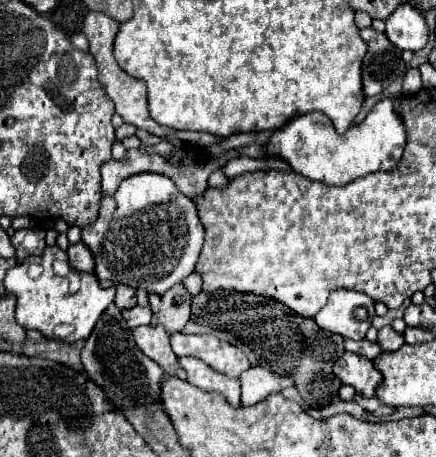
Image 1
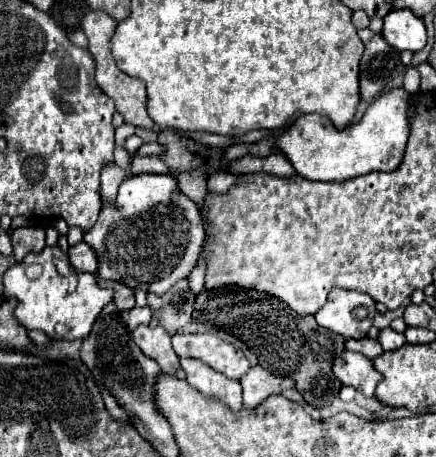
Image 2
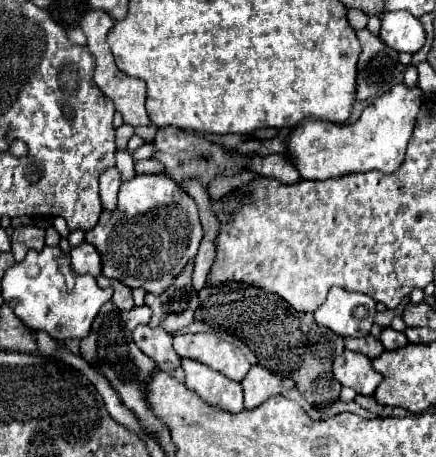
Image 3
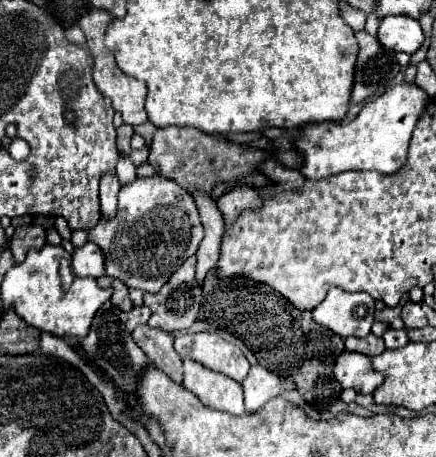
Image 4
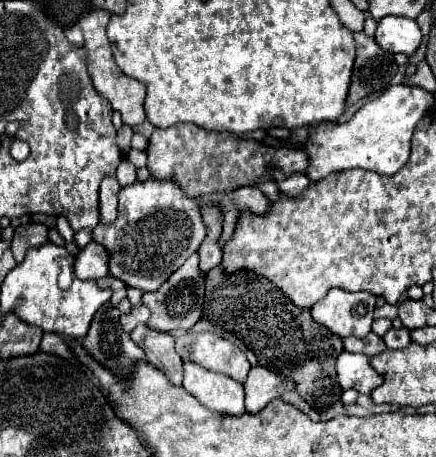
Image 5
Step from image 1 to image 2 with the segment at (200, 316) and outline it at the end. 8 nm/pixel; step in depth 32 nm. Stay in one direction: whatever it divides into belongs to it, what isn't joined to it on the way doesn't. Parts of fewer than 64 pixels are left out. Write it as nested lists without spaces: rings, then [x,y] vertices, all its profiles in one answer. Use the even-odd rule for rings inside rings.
[[[226,286],[216,290],[202,290],[196,300],[194,320],[206,326],[218,326],[242,340],[258,358],[258,364],[272,374],[296,380],[296,390],[314,408],[332,404],[342,384],[332,374],[332,362],[344,352],[344,338],[316,324],[314,316],[300,316],[276,296]]]

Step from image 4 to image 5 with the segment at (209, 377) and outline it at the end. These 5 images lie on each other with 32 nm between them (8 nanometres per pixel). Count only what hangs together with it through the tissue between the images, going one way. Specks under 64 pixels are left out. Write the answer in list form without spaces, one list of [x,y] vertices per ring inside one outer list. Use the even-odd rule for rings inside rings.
[[[186,362],[182,386],[208,410],[232,416],[246,412],[242,384],[224,374],[216,374],[198,364]]]

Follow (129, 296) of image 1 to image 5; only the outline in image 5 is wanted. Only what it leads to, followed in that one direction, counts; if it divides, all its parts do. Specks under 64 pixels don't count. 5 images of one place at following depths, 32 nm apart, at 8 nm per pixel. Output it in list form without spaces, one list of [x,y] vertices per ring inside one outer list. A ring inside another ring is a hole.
[[[108,276],[108,278],[104,278],[104,280],[100,280],[100,282],[108,282],[108,284],[104,284],[104,286],[108,286],[108,288],[112,288],[112,298],[110,298],[110,304],[114,306],[114,308],[118,308],[120,312],[130,312],[130,302],[128,302],[128,298],[126,298],[126,284],[124,282],[120,282],[120,280],[116,280],[116,278],[112,278],[112,276]]]

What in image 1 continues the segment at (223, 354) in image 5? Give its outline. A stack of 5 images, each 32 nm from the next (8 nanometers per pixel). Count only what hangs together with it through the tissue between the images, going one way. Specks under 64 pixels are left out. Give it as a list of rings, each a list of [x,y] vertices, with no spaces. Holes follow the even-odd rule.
[[[172,334],[170,340],[176,356],[200,358],[210,368],[230,378],[240,378],[240,374],[250,368],[250,362],[244,352],[240,352],[240,348],[212,334]]]

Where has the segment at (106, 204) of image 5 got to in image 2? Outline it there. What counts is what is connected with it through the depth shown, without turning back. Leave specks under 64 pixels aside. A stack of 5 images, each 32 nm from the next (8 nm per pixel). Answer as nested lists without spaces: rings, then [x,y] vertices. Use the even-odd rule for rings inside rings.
[[[110,164],[108,168],[104,168],[102,176],[100,176],[100,194],[102,194],[102,200],[104,202],[114,202],[116,200],[116,192],[118,192],[118,186],[122,184],[124,180],[124,170],[118,168],[116,164]]]

